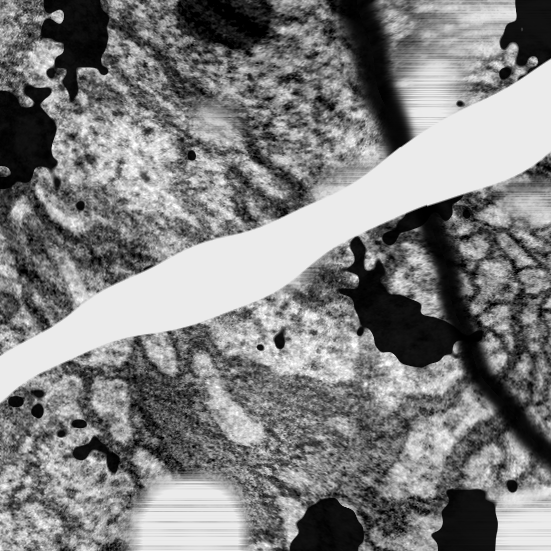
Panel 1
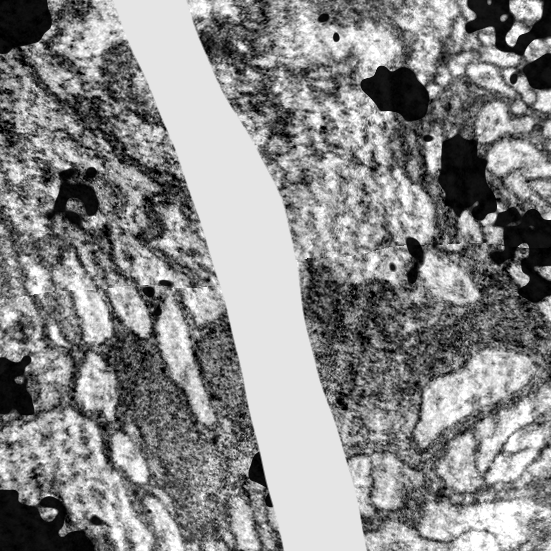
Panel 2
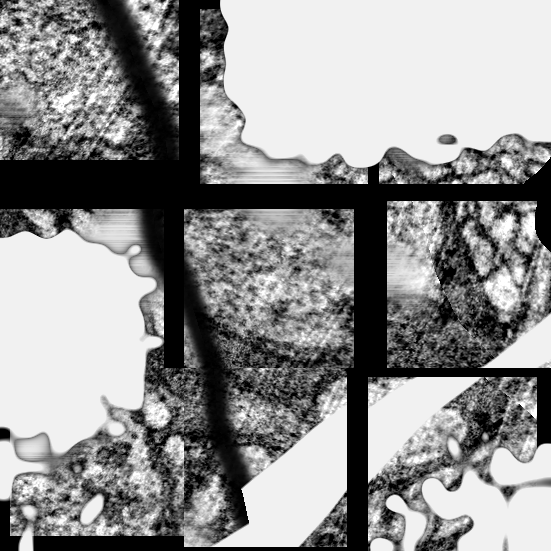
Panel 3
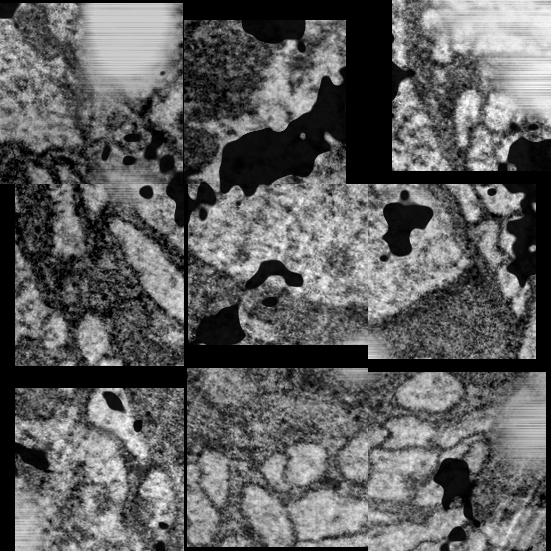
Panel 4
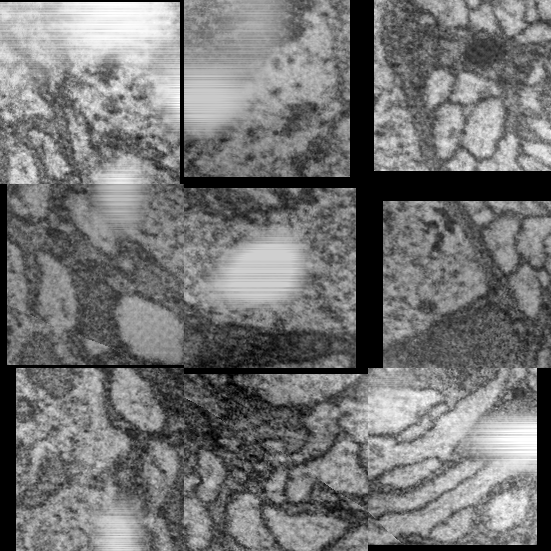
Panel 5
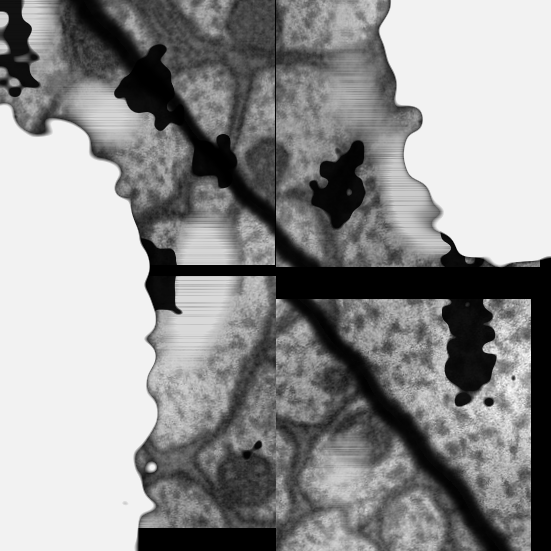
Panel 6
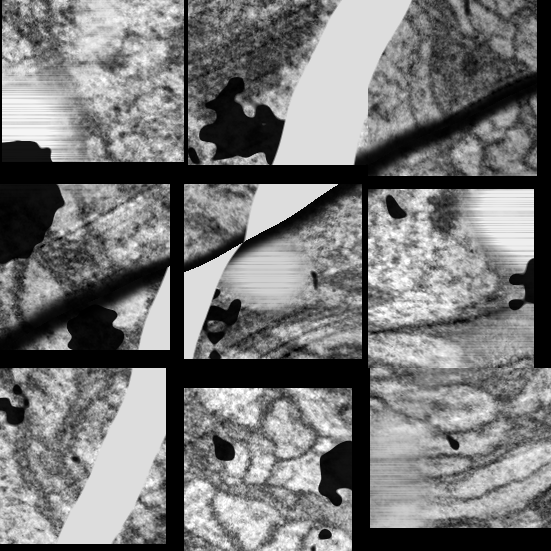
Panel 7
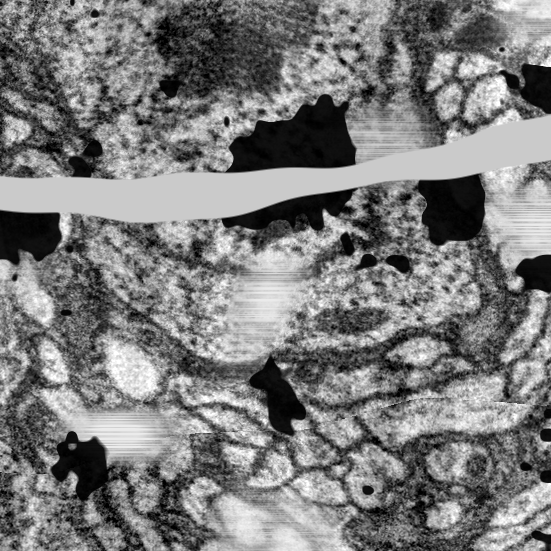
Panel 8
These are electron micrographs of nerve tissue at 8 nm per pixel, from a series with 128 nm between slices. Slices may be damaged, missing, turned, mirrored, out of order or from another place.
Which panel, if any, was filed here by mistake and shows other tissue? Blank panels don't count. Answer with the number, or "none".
6

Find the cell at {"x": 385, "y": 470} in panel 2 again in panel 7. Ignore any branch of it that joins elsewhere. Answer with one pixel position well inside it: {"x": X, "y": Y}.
{"x": 261, "y": 453}

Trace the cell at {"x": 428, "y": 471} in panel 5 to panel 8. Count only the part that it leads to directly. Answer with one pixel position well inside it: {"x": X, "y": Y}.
{"x": 442, "y": 515}

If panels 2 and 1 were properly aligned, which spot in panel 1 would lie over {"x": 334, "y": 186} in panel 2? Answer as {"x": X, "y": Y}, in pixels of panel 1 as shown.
{"x": 335, "y": 167}

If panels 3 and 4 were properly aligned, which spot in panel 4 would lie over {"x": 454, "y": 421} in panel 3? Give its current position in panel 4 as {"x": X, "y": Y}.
{"x": 462, "y": 382}

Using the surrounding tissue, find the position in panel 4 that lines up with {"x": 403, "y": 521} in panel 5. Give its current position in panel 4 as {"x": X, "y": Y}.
{"x": 431, "y": 542}

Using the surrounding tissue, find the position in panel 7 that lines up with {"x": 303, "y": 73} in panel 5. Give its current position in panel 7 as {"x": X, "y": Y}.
{"x": 370, "y": 126}

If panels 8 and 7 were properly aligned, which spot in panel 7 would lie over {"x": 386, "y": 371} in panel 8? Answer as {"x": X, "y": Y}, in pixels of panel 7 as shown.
{"x": 389, "y": 343}

